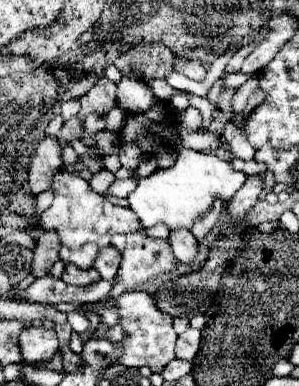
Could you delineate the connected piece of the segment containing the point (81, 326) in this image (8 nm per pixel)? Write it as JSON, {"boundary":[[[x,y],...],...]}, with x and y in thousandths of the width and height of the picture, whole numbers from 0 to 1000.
{"boundary":[[[261,806],[227,811],[227,837],[234,837],[241,858],[254,858],[254,863],[268,863],[268,868],[301,852],[301,832],[294,832],[281,816],[268,816]]]}

